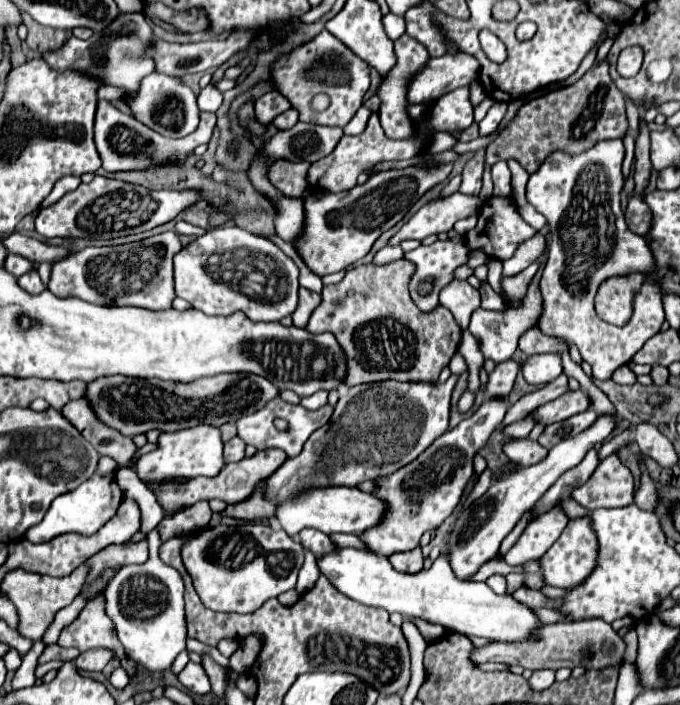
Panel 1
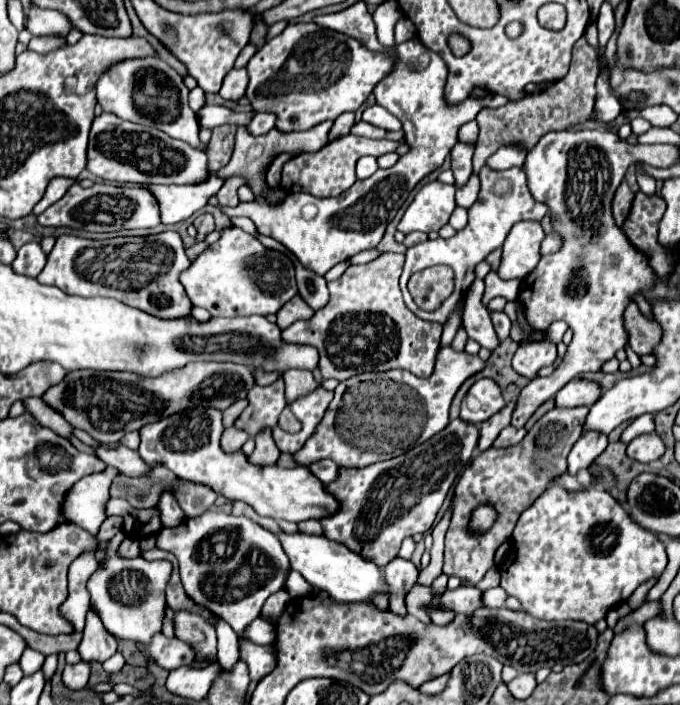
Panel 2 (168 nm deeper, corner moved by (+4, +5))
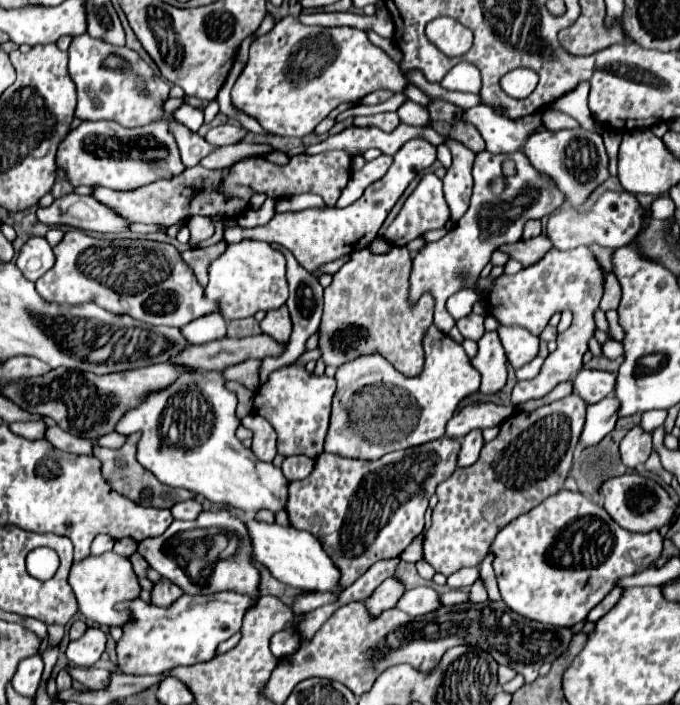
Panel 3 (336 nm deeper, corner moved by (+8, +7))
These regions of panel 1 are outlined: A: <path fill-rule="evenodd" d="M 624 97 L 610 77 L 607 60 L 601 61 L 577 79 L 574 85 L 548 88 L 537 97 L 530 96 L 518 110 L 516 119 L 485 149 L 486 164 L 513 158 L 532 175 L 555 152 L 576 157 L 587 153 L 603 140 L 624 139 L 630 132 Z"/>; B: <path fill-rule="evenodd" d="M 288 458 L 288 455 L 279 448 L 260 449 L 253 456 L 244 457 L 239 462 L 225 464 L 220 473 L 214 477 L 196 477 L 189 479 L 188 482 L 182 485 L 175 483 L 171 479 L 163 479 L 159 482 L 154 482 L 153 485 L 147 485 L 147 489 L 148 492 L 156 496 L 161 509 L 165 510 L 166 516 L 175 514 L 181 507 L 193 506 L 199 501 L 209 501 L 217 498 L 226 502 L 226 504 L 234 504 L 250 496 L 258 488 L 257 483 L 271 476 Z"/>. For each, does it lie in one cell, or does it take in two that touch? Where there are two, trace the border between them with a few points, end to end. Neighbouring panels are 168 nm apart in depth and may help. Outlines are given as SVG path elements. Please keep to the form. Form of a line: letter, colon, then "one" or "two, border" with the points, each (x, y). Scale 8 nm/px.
A: one
B: one

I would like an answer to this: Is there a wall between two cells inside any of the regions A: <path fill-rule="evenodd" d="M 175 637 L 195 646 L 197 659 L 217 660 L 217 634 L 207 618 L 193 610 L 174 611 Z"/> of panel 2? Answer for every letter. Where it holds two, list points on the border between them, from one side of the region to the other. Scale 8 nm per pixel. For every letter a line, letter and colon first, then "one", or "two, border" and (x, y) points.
A: one

